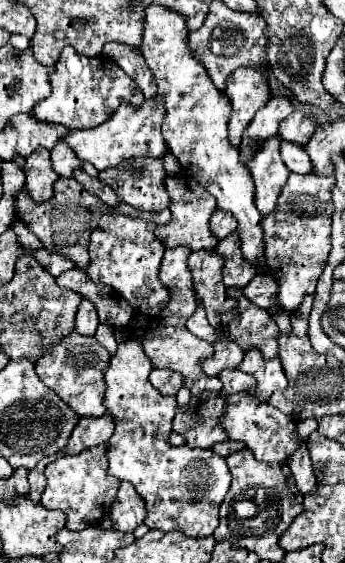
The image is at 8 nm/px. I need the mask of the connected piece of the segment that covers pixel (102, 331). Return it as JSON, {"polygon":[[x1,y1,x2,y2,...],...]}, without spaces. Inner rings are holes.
{"polygon":[[98,325,98,329,96,329,96,335,94,335,96,339,98,339,98,343,102,345,102,347,106,347,106,351,108,351,108,355,110,357,114,357,114,353,116,353,116,341,114,341,114,329,112,327,108,327,108,325]]}

